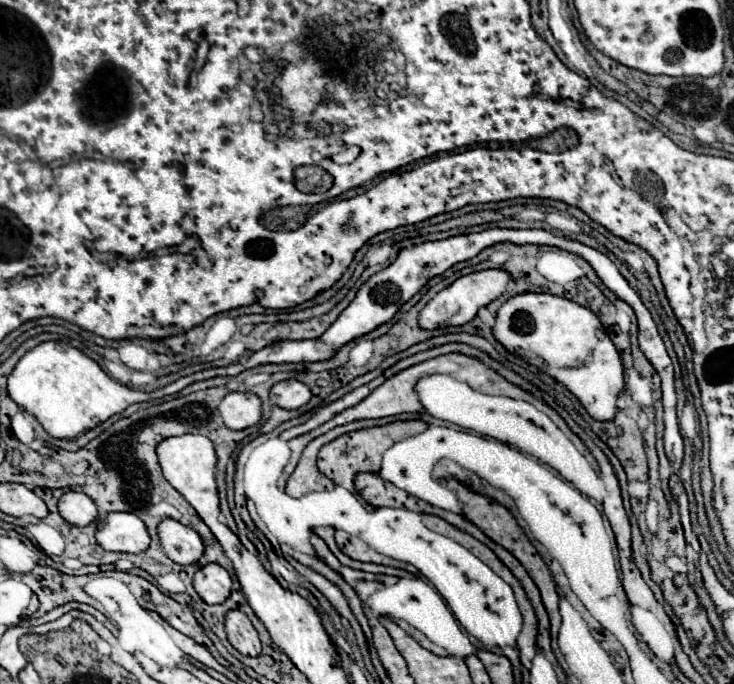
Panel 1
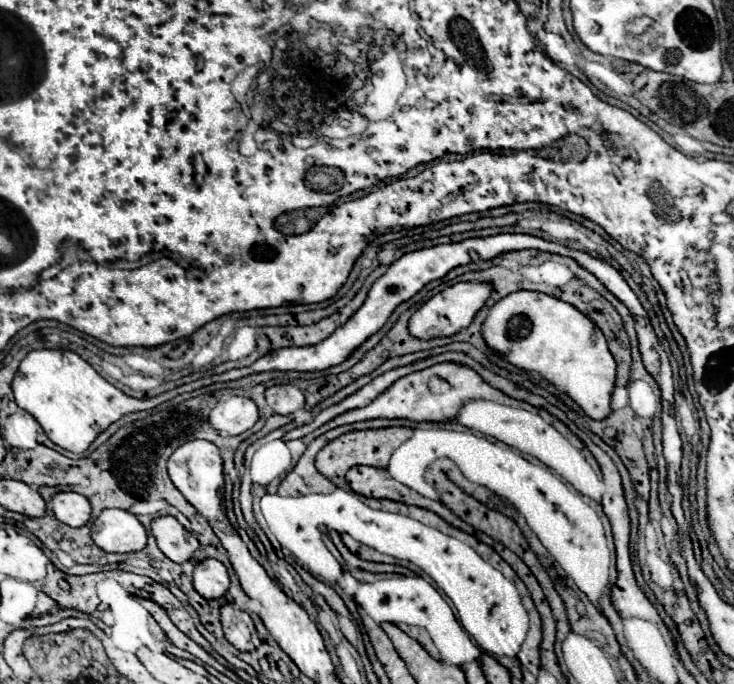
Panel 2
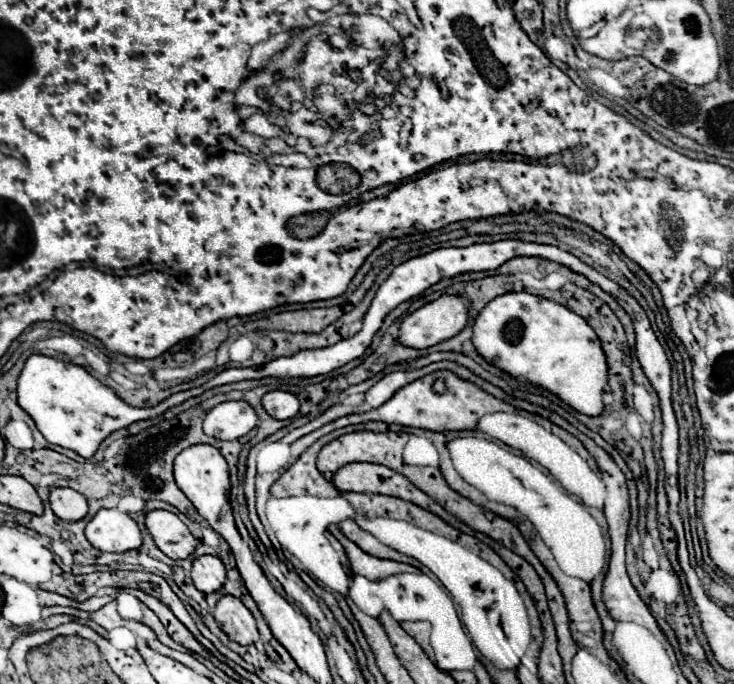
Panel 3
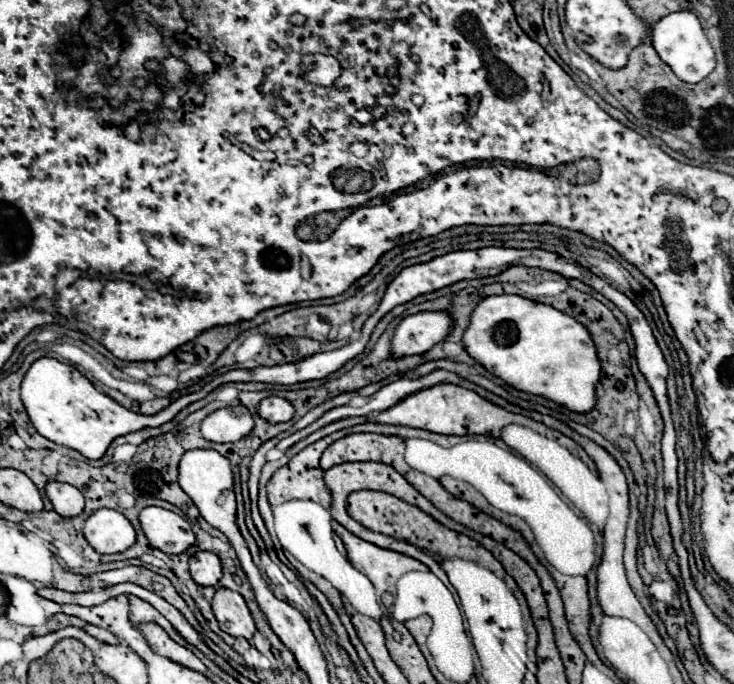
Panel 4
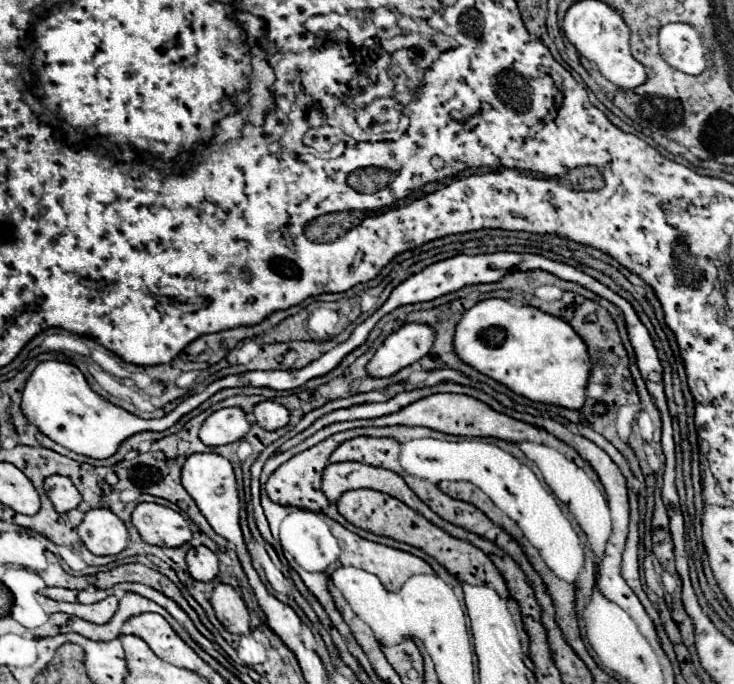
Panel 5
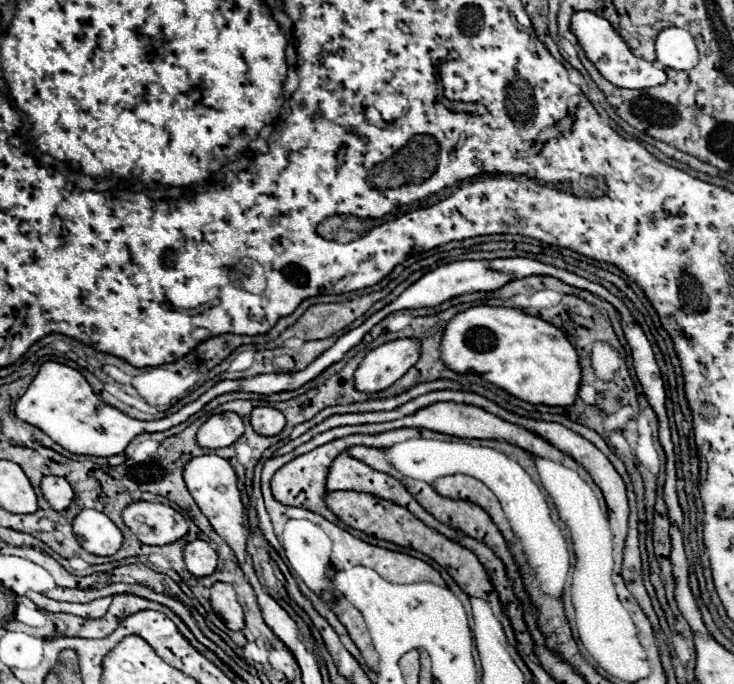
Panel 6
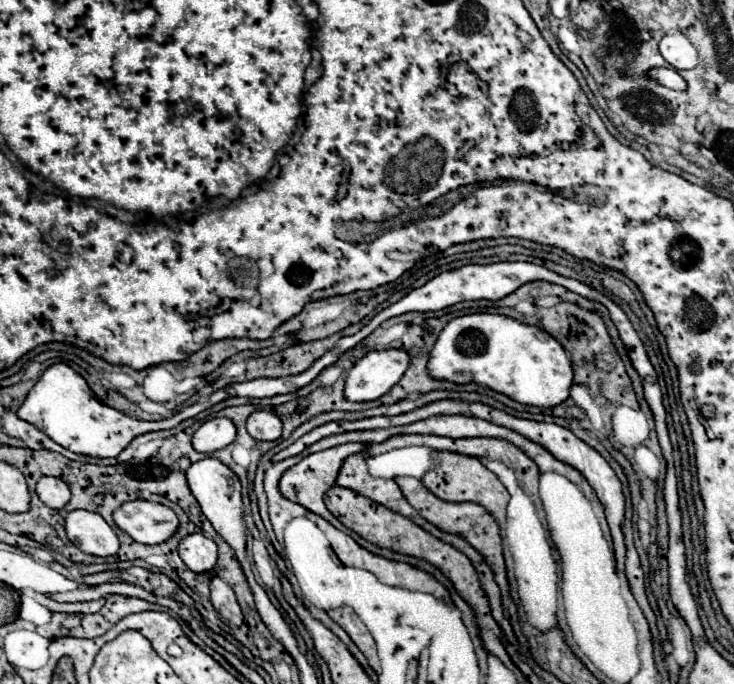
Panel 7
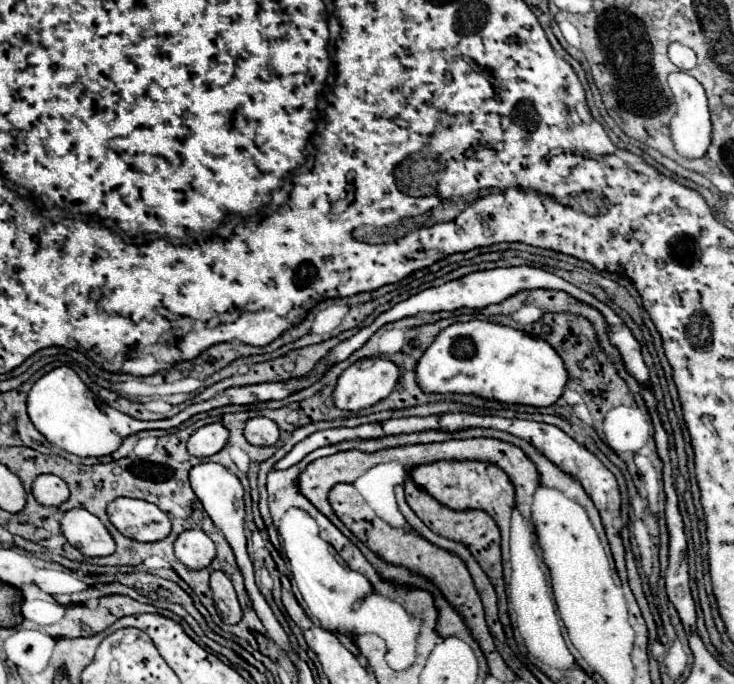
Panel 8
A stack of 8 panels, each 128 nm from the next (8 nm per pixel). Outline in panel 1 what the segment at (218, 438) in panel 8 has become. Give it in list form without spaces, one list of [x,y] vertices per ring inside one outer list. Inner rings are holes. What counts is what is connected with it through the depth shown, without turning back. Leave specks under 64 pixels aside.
[[[228,392],[218,406],[222,422],[230,430],[244,430],[258,424],[262,416],[260,408],[262,402],[252,392]]]

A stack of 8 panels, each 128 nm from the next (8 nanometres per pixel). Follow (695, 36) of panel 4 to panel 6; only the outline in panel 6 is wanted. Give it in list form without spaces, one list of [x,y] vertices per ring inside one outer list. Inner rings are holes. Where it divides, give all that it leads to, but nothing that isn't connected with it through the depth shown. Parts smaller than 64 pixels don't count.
[[[664,28],[655,42],[656,57],[674,70],[690,70],[698,64],[698,50],[688,30]]]

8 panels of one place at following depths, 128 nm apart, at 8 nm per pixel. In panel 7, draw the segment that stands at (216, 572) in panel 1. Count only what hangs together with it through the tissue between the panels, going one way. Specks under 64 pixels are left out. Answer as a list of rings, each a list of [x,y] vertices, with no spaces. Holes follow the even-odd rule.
[[[202,532],[188,534],[178,546],[178,554],[192,572],[210,572],[216,564],[216,544]]]

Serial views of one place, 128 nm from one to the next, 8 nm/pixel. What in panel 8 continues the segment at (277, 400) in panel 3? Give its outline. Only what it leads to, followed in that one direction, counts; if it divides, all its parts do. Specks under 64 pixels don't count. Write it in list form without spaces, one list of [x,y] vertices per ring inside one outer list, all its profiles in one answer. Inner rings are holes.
[[[252,418],[246,422],[244,436],[254,446],[272,446],[278,442],[278,426],[270,418]]]

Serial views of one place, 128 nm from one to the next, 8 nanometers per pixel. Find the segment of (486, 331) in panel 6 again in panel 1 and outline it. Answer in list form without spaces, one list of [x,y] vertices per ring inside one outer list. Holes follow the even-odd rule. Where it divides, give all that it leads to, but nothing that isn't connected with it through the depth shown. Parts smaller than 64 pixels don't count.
[[[518,294],[498,308],[492,334],[506,350],[564,384],[594,420],[616,416],[616,396],[624,388],[624,366],[604,326],[588,308],[552,294]]]

